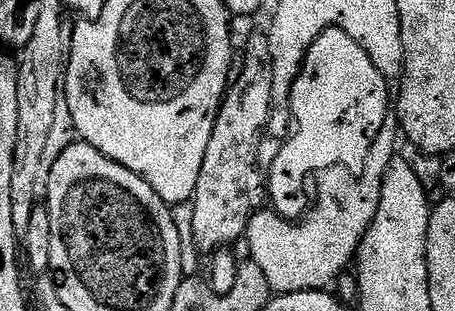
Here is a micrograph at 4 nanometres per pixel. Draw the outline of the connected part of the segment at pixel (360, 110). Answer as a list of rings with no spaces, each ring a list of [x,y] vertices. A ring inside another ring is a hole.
[[[328,27],[327,30],[325,30],[317,40],[315,40],[315,42],[311,45],[311,49],[307,52],[307,54],[305,54],[305,60],[301,66],[301,71],[297,75],[296,81],[293,83],[293,92],[290,93],[287,100],[288,106],[293,106],[293,119],[297,122],[297,132],[295,132],[294,135],[282,145],[281,152],[274,157],[273,164],[270,165],[269,171],[267,167],[267,195],[269,191],[269,199],[273,202],[270,203],[272,210],[290,221],[300,220],[307,211],[307,203],[305,207],[304,201],[301,200],[301,190],[305,187],[305,178],[307,178],[308,175],[315,174],[314,176],[316,176],[318,173],[325,173],[330,169],[337,169],[329,167],[341,166],[357,167],[356,169],[364,168],[365,160],[369,157],[369,150],[375,141],[375,137],[383,129],[386,119],[390,118],[391,115],[391,95],[389,99],[389,87],[391,87],[390,80],[385,79],[383,77],[383,73],[379,73],[377,64],[371,61],[369,54],[367,54],[366,51],[358,45],[357,41],[352,39],[352,37],[350,37],[350,35],[343,29],[339,29],[338,27]]]

